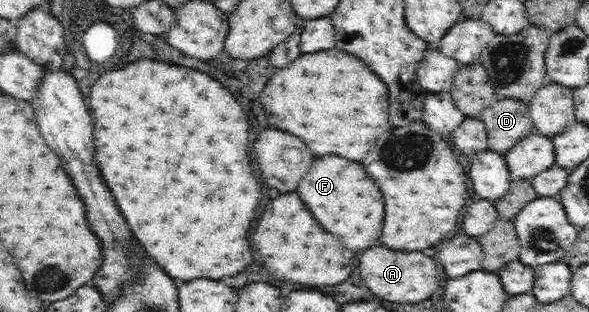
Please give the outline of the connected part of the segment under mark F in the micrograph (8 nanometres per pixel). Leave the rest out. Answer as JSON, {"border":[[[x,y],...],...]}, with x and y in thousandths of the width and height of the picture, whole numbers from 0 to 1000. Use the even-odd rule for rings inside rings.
{"border":[[[550,500],[516,558],[503,615],[547,731],[570,750],[584,795],[621,801],[642,788],[652,699],[652,635],[611,519],[594,519],[577,500]]]}

